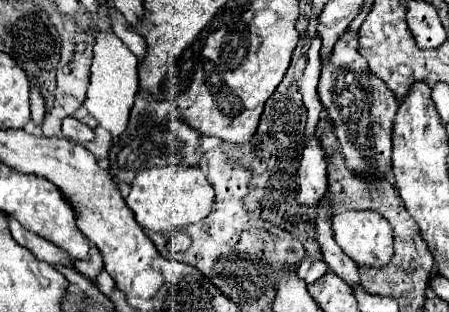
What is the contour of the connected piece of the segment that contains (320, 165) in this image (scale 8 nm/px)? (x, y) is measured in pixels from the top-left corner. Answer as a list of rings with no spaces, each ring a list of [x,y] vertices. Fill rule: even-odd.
[[[317,135],[307,143],[299,167],[299,193],[297,203],[301,207],[315,207],[327,191],[327,163]]]

